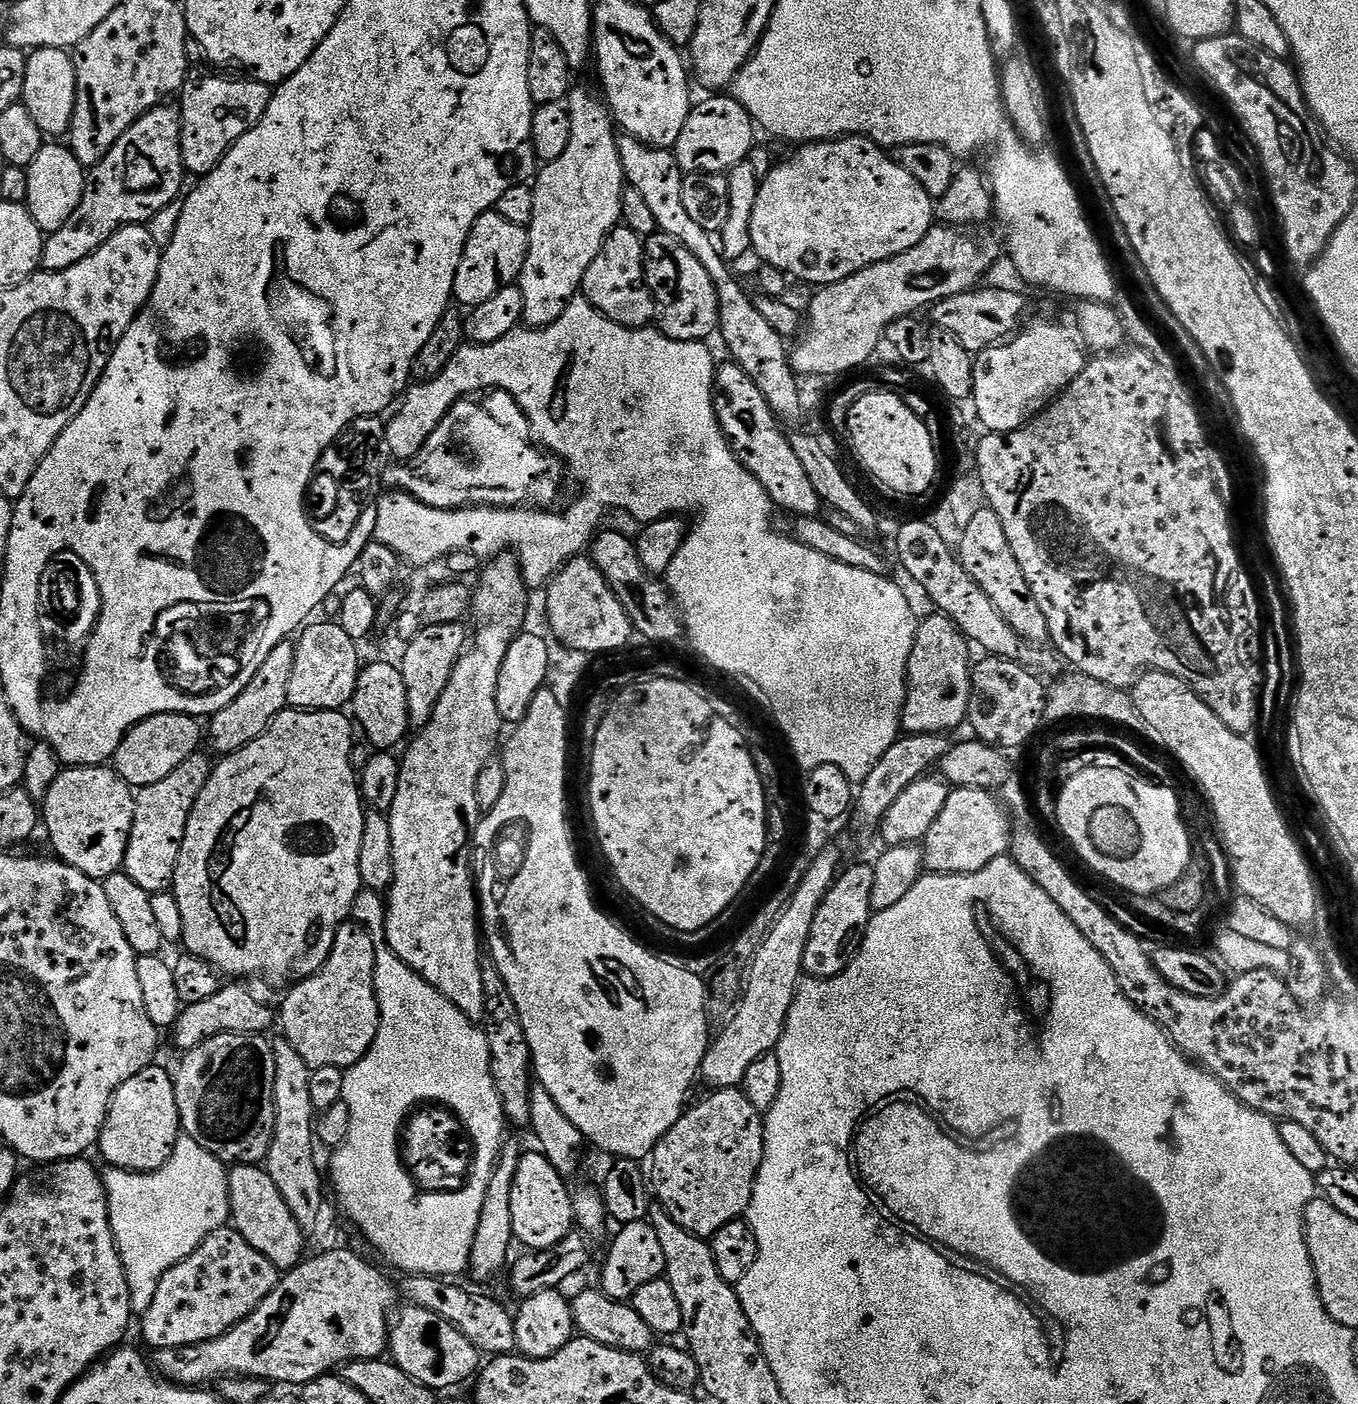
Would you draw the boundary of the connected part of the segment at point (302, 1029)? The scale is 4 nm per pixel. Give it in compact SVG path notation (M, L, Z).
M345 922L341 924L340 929L336 932L334 946L330 950L330 954L326 958L324 965L321 966L313 976L308 977L306 980L293 983L291 987L287 989L287 992L289 991L288 997L285 998L284 1005L282 1005L281 1008L278 1008L278 1024L281 1024L281 1026L284 1027L284 1032L282 1032L283 1039L288 1040L290 1046L294 1046L294 1050L298 1050L298 1054L302 1054L302 1058L308 1063L309 1068L314 1069L321 1068L322 1066L334 1066L335 1068L347 1070L360 1061L372 1048L372 1043L378 1034L378 1026L380 1025L380 1007L378 1006L378 998L376 997L376 991L374 990L375 965L376 941L372 939L372 935L365 930L363 924Z

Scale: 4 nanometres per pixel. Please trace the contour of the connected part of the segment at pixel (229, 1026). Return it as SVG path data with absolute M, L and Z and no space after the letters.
M228 982L210 998L205 998L202 1002L194 1002L181 1007L180 1016L170 1029L170 1035L180 1047L181 1053L194 1050L202 1046L210 1038L218 1034L242 1034L250 1036L253 1034L267 1033L267 1028L274 1024L274 1008L268 1004L263 1004L258 997L252 996L252 992L244 982Z

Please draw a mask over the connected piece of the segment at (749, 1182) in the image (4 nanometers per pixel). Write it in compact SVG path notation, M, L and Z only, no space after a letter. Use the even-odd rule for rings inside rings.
M718 1088L708 1095L712 1096L698 1101L696 1105L693 1103L682 1113L678 1122L674 1122L674 1126L670 1126L668 1133L660 1139L650 1157L650 1165L652 1164L652 1172L650 1168L650 1188L655 1199L666 1210L666 1214L670 1218L674 1218L674 1222L678 1222L678 1226L682 1226L682 1230L701 1238L711 1238L715 1232L722 1230L722 1226L741 1219L747 1213L754 1190L754 1182L758 1170L762 1166L762 1154L764 1153L764 1116L751 1104L750 1098L746 1098L746 1094L740 1088Z

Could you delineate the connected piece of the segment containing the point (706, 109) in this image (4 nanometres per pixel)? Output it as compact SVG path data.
M712 94L709 100L704 100L693 107L692 113L686 118L686 126L682 126L682 134L678 134L678 142L674 149L674 155L681 172L718 172L727 174L734 166L745 163L750 154L750 150L757 143L757 125L745 108L733 100L728 94Z

